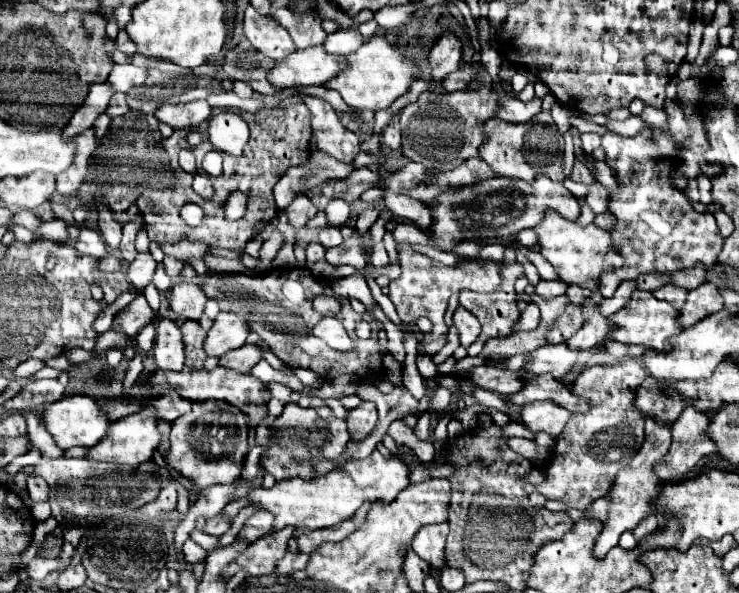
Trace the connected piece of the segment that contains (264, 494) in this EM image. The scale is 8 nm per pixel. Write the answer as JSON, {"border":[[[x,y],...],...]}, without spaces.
{"border":[[[375,450],[365,460],[351,460],[341,470],[331,470],[325,476],[317,476],[311,480],[289,478],[279,480],[273,488],[253,488],[247,494],[251,506],[259,510],[267,510],[275,516],[275,530],[285,526],[293,526],[293,536],[299,536],[305,530],[319,530],[339,524],[355,514],[361,504],[367,502],[391,502],[403,488],[409,486],[409,466],[397,458],[383,458],[379,450]]]}

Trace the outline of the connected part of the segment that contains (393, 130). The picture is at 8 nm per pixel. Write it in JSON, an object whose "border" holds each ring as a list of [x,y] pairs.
{"border":[[[391,122],[385,130],[383,130],[383,144],[397,150],[401,146],[401,130],[397,122]]]}

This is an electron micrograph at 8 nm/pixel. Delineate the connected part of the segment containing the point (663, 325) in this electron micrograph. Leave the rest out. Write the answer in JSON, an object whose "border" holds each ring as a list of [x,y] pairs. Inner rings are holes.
{"border":[[[635,290],[631,294],[629,304],[609,318],[611,324],[615,324],[615,328],[611,330],[609,338],[617,340],[621,344],[641,344],[645,348],[653,348],[657,352],[665,352],[665,340],[681,332],[681,326],[677,326],[677,316],[679,316],[679,312],[673,310],[671,304],[657,300],[651,292]]]}

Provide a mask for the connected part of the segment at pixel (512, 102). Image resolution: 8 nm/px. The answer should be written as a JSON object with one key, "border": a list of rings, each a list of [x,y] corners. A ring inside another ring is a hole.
{"border":[[[499,82],[493,84],[495,92],[499,92],[499,108],[497,108],[497,116],[499,120],[507,120],[511,124],[525,124],[529,122],[535,114],[541,112],[541,100],[533,98],[529,102],[521,102],[519,98],[511,98],[505,94],[503,88],[499,88]]]}

